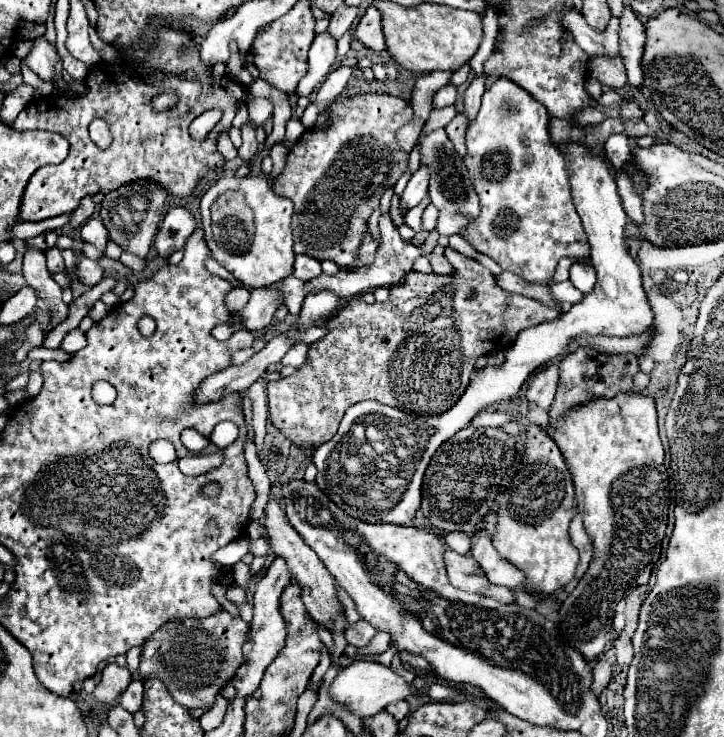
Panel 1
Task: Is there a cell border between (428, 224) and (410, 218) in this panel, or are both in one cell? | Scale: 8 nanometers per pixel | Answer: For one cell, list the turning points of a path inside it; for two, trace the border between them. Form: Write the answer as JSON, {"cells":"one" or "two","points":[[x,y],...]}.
{"cells":"two","points":[[422,231],[422,216],[424,210],[431,203]]}

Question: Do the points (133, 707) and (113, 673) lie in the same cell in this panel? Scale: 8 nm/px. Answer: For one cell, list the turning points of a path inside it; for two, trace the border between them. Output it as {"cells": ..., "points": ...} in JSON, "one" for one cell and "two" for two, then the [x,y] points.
{"cells":"two","points":[[117,703],[120,694],[124,693],[124,690],[126,690],[128,684],[130,684],[130,682],[133,680]]}

